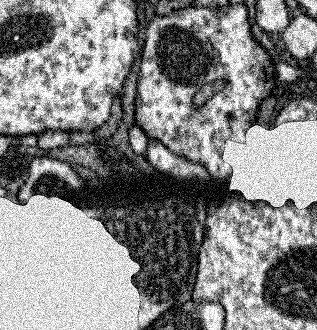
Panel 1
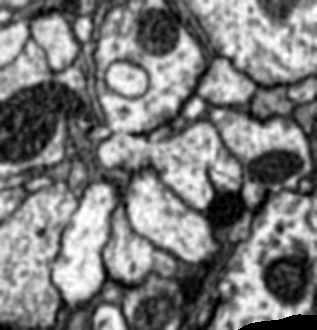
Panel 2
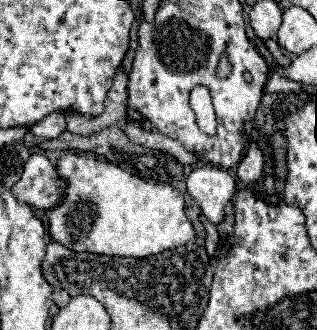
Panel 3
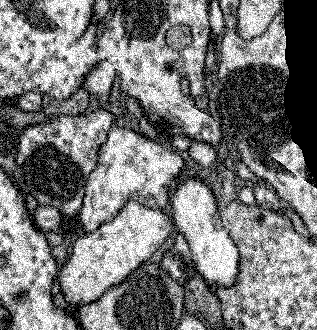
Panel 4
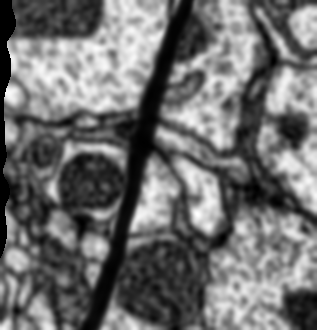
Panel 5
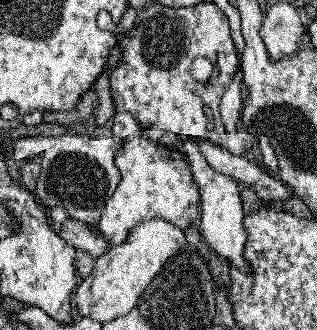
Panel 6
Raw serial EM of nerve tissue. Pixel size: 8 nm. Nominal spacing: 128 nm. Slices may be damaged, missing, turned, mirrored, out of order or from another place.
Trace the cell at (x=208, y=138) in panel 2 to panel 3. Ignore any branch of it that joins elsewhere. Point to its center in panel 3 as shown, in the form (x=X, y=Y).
(x=107, y=211)

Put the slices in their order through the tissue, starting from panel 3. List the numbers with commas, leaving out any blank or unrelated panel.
3, 1, 5, 6, 4, 2

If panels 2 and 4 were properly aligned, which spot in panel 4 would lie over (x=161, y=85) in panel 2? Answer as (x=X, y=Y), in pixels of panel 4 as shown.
(x=142, y=70)

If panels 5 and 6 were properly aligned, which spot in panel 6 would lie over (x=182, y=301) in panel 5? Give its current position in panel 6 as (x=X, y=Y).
(x=202, y=303)

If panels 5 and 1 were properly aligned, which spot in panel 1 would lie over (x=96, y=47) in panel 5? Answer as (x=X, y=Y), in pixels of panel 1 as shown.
(x=66, y=64)

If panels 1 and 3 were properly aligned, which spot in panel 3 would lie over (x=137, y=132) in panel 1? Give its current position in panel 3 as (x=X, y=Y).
(x=132, y=123)

